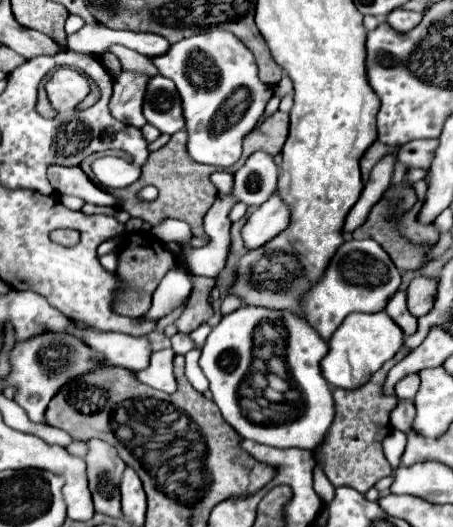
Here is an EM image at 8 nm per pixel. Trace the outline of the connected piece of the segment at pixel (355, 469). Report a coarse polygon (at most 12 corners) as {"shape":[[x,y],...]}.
{"shape":[[398,352],[370,382],[334,390],[318,452],[326,478],[366,492],[392,472],[382,454]]}

